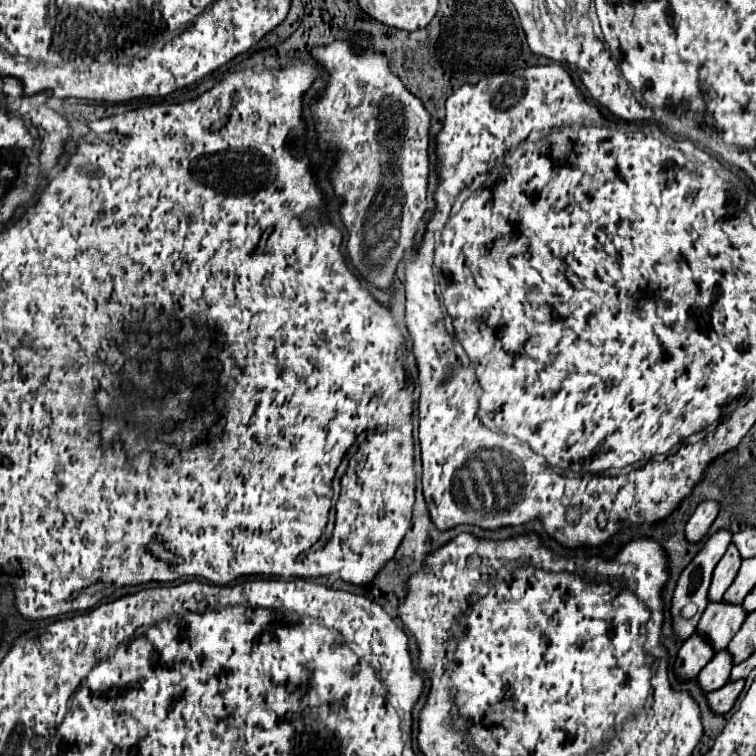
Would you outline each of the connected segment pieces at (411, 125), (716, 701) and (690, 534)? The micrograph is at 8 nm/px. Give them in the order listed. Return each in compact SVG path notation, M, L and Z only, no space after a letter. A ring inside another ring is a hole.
M348 40L318 46L312 54L316 62L330 72L326 94L312 104L312 114L322 134L322 148L340 144L332 182L336 194L344 198L340 208L342 222L354 232L348 238L348 254L354 270L364 280L378 288L388 288L398 262L412 248L414 234L428 210L430 114L422 102L404 88L400 78L396 78L384 54L374 50L356 52ZM390 160L396 166L394 170L380 168L380 162L384 166L390 164Z
M728 682L720 690L708 694L708 706L710 706L710 710L714 714L726 714L734 706L734 702L740 696L742 688L744 688L744 682Z
M712 500L702 502L686 524L686 540L690 544L696 544L696 542L704 540L712 522L714 522L714 518L716 518L716 514L718 514L718 504L716 502L712 502Z

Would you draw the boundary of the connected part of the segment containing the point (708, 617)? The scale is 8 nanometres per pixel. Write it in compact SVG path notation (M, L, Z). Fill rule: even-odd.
M722 602L708 604L696 632L706 638L714 652L722 652L730 644L732 636L740 630L744 618L746 612L742 606L722 606Z

